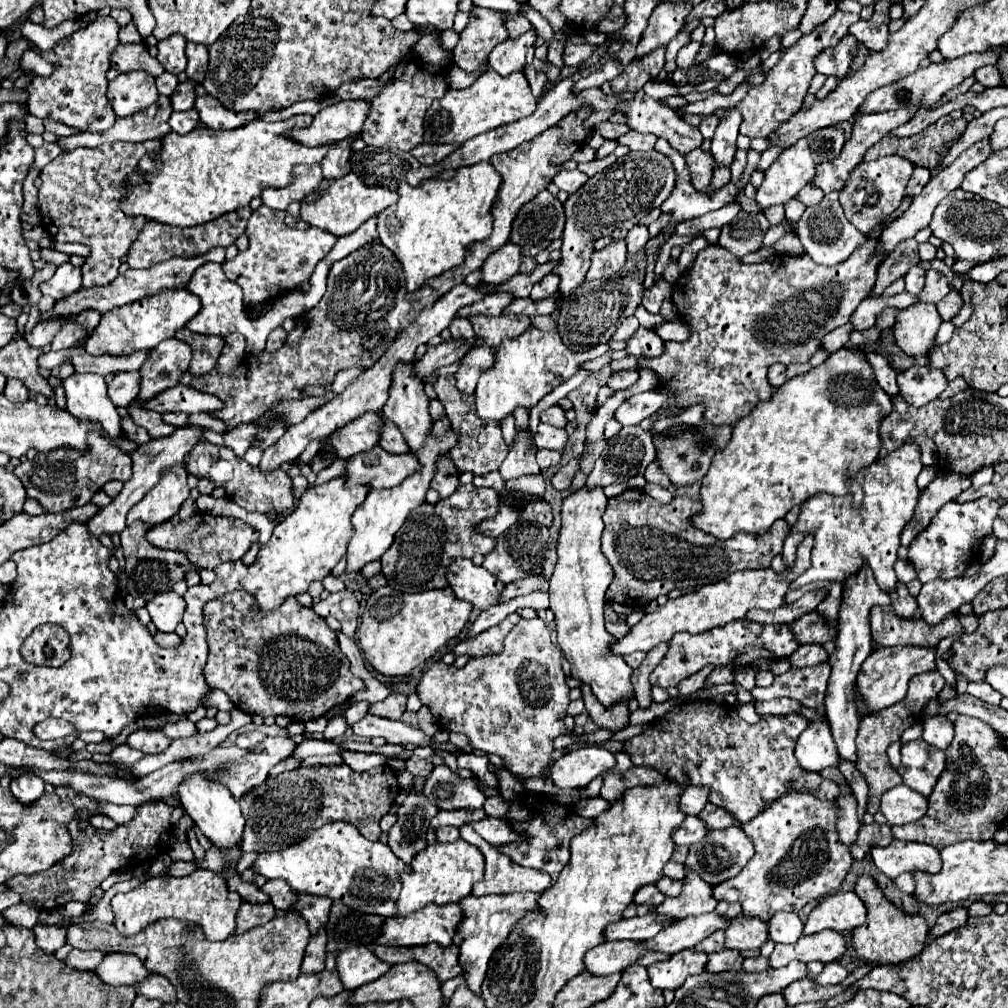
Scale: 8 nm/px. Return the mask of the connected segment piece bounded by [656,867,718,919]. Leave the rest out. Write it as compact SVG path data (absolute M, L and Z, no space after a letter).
M686 867L686 877L684 877L684 887L680 897L666 897L664 903L656 909L658 913L670 915L674 919L684 919L690 915L702 915L708 911L714 911L716 899L714 899L714 887L706 883L698 871Z

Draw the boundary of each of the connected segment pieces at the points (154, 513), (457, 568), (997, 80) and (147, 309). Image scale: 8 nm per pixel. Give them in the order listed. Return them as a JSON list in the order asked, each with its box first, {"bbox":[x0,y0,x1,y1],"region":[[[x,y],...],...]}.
[{"bbox":[126,465,190,527],"region":[[[182,465],[174,467],[174,471],[166,471],[160,483],[154,489],[150,489],[144,495],[144,499],[130,509],[126,525],[140,521],[148,527],[156,527],[178,515],[180,505],[190,497],[186,477],[188,473],[182,471]]]},{"bbox":[448,559,504,611],"region":[[[456,559],[448,567],[448,581],[454,595],[462,601],[468,601],[472,607],[484,611],[490,605],[498,605],[504,591],[504,583],[498,581],[484,567],[474,565],[470,559]]]},{"bbox":[974,65,1002,87],"region":[[[994,65],[976,69],[974,77],[976,77],[976,81],[982,83],[984,87],[996,87],[996,85],[1002,85],[1002,75],[1000,75],[1000,71],[998,71]]]},{"bbox":[84,289,200,355],"region":[[[188,289],[176,291],[160,291],[154,297],[140,299],[138,303],[130,303],[126,307],[118,307],[102,315],[100,325],[90,333],[84,341],[84,351],[90,355],[132,355],[136,351],[152,351],[160,341],[176,335],[178,329],[186,327],[186,323],[198,313],[200,301]]]}]

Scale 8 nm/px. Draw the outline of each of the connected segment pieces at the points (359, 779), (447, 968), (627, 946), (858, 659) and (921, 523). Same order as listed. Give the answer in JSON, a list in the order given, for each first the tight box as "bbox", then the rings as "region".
[{"bbox":[240,765,398,851],"region":[[[348,765],[338,767],[300,767],[294,771],[284,771],[280,775],[268,777],[262,787],[254,787],[250,795],[240,799],[242,815],[246,819],[242,835],[242,851],[274,851],[286,849],[314,829],[330,821],[348,821],[358,827],[358,831],[370,839],[380,837],[380,819],[392,809],[394,797],[398,795],[398,779],[390,765],[380,765],[370,771],[358,773]]]},{"bbox":[374,943,462,983],"region":[[[438,943],[420,945],[420,947],[384,947],[384,945],[378,945],[378,947],[374,947],[374,955],[390,965],[418,961],[418,963],[426,965],[428,969],[432,969],[440,983],[462,973],[462,967],[458,963],[460,949],[456,945],[448,945],[448,947],[442,947]]]},{"bbox":[586,941,652,975],"region":[[[606,941],[586,953],[586,971],[592,975],[620,973],[642,959],[648,951],[652,949],[642,941]]]},{"bbox":[824,571,890,761],"region":[[[862,571],[862,575],[858,575],[858,579],[854,579],[854,583],[850,583],[850,587],[846,587],[846,599],[842,599],[840,619],[838,619],[838,637],[834,641],[836,651],[828,659],[828,663],[832,667],[832,675],[828,681],[824,705],[826,705],[826,715],[828,715],[828,723],[830,723],[838,753],[840,753],[840,757],[844,757],[848,761],[856,759],[854,739],[856,739],[858,723],[860,723],[860,715],[858,715],[856,703],[854,703],[856,675],[858,675],[864,659],[870,657],[874,651],[870,627],[868,627],[868,615],[870,615],[870,609],[878,603],[890,603],[890,595],[886,595],[878,587],[878,583],[874,583],[874,575],[870,575],[870,571]]]},{"bbox":[900,473,970,547],"region":[[[942,473],[936,477],[936,481],[932,481],[924,491],[922,491],[922,501],[918,503],[918,511],[914,515],[914,519],[904,527],[900,539],[904,547],[910,547],[914,537],[918,533],[922,533],[930,519],[934,517],[934,513],[948,501],[954,501],[956,495],[960,495],[964,489],[970,487],[970,477],[964,475],[954,475],[954,473]]]}]

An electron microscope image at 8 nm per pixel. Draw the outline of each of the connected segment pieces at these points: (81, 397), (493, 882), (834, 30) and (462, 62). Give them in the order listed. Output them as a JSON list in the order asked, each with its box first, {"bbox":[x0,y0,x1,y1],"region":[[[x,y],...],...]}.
[{"bbox":[62,373,120,439],"region":[[[74,373],[62,381],[66,391],[66,409],[78,419],[94,419],[106,427],[108,439],[114,439],[120,427],[120,415],[116,405],[106,395],[106,381],[102,375],[94,373]]]},{"bbox":[460,825,550,897],"region":[[[464,825],[460,829],[460,837],[464,841],[472,843],[474,847],[478,847],[486,859],[484,881],[474,885],[474,889],[472,889],[474,897],[482,897],[482,895],[490,895],[490,893],[518,893],[518,891],[542,893],[550,887],[550,875],[546,871],[528,869],[528,867],[514,863],[510,857],[500,853],[494,845],[486,843],[468,825]]]},{"bbox":[736,11,860,139],"region":[[[836,11],[826,23],[818,25],[808,37],[802,37],[796,45],[792,45],[784,55],[782,59],[778,61],[776,67],[772,67],[768,73],[766,73],[766,83],[758,85],[758,87],[752,87],[746,97],[736,105],[736,109],[742,113],[742,125],[740,125],[740,133],[750,137],[750,139],[756,139],[756,137],[768,137],[770,133],[774,133],[782,123],[786,123],[800,107],[802,107],[802,101],[806,97],[806,89],[812,81],[812,77],[816,75],[816,67],[814,67],[814,59],[826,51],[828,47],[836,47],[842,37],[848,35],[848,29],[850,25],[854,25],[860,17],[858,15],[852,15],[852,13],[842,13],[842,11]]]},{"bbox":[454,7,508,73],"region":[[[476,7],[470,15],[466,29],[460,33],[460,41],[454,47],[454,63],[466,71],[476,73],[482,65],[488,65],[490,51],[508,39],[508,31],[502,23],[500,11]]]}]

